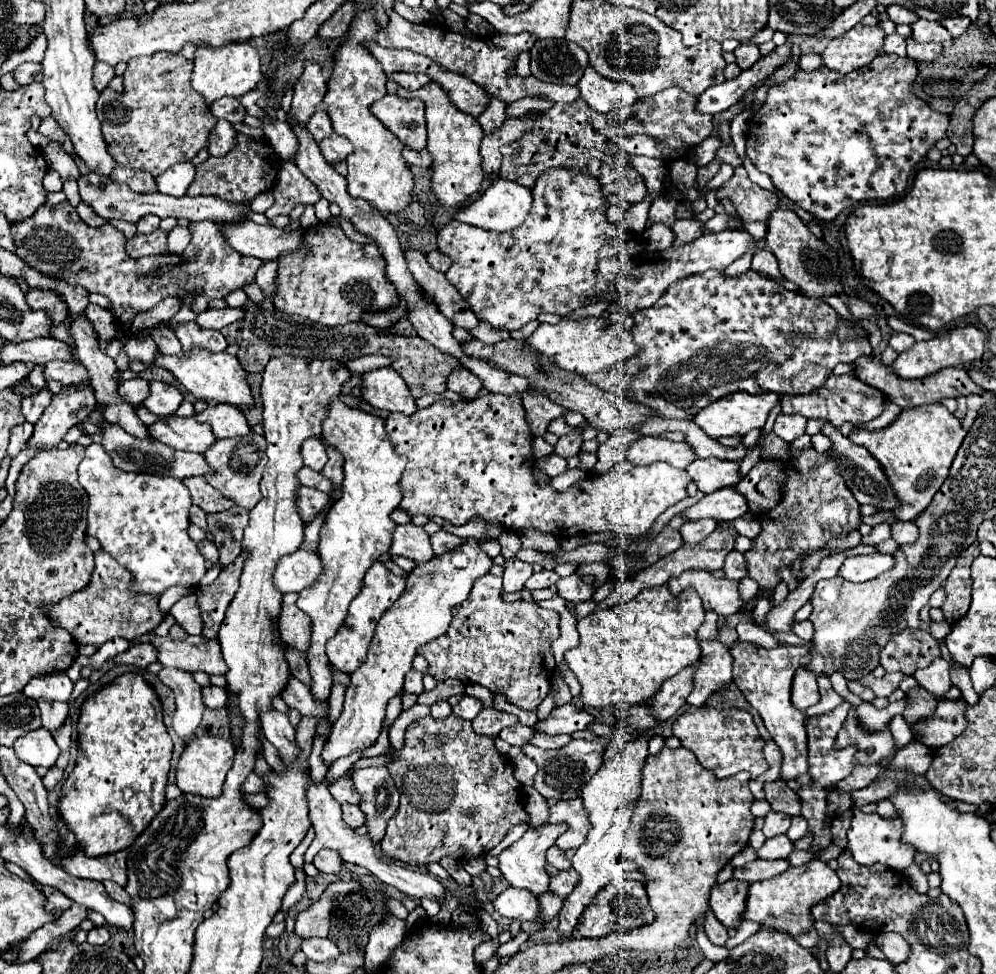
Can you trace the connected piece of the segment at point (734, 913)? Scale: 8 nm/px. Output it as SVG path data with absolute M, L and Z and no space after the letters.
M728 880L724 884L714 884L710 890L708 906L714 912L714 916L728 928L738 926L738 914L744 910L748 882L742 880Z

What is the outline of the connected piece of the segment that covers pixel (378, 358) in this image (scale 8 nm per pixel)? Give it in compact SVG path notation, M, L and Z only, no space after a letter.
M366 355L347 362L347 368L350 372L363 374L376 368L390 366L391 360L383 355Z

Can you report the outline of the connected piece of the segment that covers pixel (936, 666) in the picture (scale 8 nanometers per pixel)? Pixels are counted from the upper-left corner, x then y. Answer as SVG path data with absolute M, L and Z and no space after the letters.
M942 658L934 660L928 668L918 670L918 672L914 674L914 678L916 678L918 684L920 684L926 692L930 692L934 698L942 698L942 696L950 690L950 686L952 686L950 674L948 674L948 662L944 662Z

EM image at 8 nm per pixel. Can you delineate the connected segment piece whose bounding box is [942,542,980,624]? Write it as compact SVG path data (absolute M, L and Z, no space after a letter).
M978 542L968 546L956 564L956 568L950 572L950 576L944 582L946 602L942 604L942 612L950 624L956 624L958 618L962 618L970 606L970 564L980 554Z

